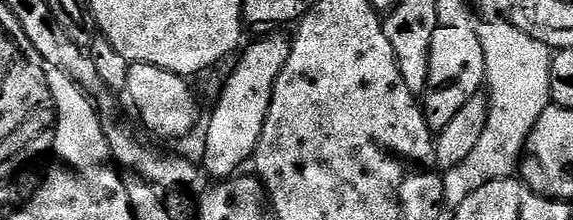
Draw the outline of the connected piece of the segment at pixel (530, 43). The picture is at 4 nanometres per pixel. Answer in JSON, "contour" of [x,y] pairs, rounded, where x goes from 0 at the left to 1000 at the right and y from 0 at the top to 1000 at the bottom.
{"contour":[[[845,77],[852,82],[832,95],[829,114],[834,182],[841,182],[848,373],[853,395],[859,386],[859,427],[850,432],[852,541],[841,636],[834,636],[827,691],[813,709],[794,782],[780,795],[778,900],[789,927],[799,927],[820,868],[841,855],[841,836],[855,836],[866,809],[892,809],[902,786],[925,600],[963,464],[960,327],[965,232],[960,214],[897,127],[897,109],[881,100],[878,82]]]}

